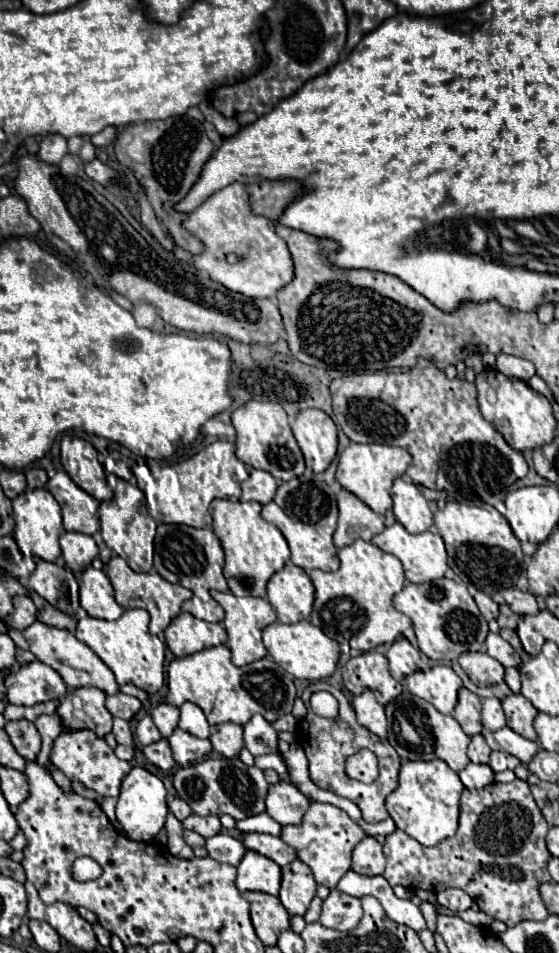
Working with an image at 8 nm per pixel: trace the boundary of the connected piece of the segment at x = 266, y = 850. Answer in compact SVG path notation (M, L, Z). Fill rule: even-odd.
M242 834L240 840L244 842L244 846L248 850L256 850L256 852L272 858L280 866L286 866L286 864L292 864L294 860L298 860L296 850L292 846L288 846L278 836L270 836L270 834Z

